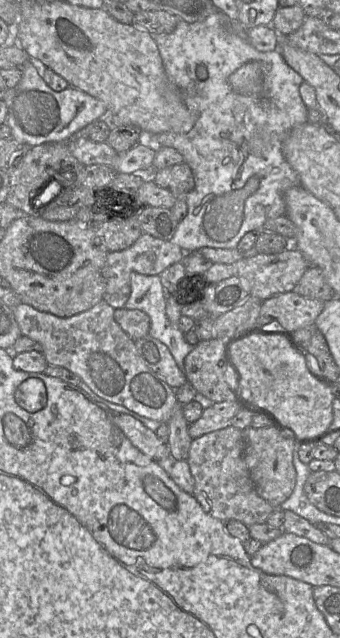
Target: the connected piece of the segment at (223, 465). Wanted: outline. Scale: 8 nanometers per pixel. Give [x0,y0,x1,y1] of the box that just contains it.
[187,426,275,527]

